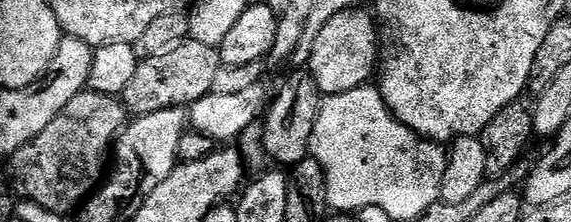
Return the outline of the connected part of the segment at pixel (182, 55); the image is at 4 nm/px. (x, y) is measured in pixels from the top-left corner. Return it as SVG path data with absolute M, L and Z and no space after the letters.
M185 40L173 47L173 51L165 51L165 55L142 58L121 100L135 117L153 115L153 111L190 107L211 92L220 64L216 46Z

